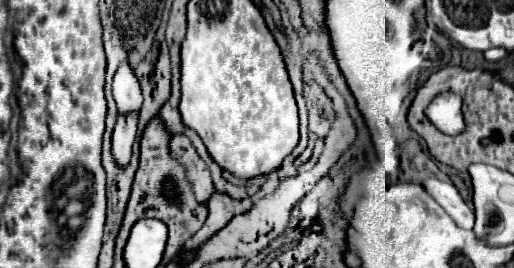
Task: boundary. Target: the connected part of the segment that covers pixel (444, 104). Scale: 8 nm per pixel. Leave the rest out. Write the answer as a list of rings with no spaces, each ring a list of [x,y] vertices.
[[[445,92],[431,100],[431,104],[425,110],[425,116],[439,132],[455,136],[463,132],[466,127],[461,106],[463,106],[461,96],[453,92]]]

